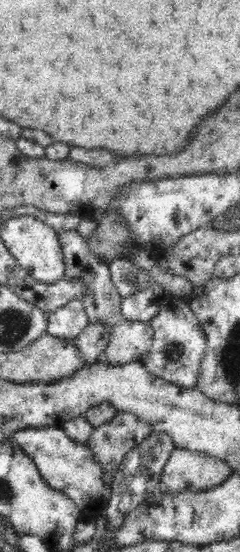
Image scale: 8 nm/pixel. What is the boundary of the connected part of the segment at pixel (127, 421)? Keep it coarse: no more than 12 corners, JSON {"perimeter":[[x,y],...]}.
{"perimeter":[[121,410],[87,443],[106,470],[141,446],[153,426]]}

